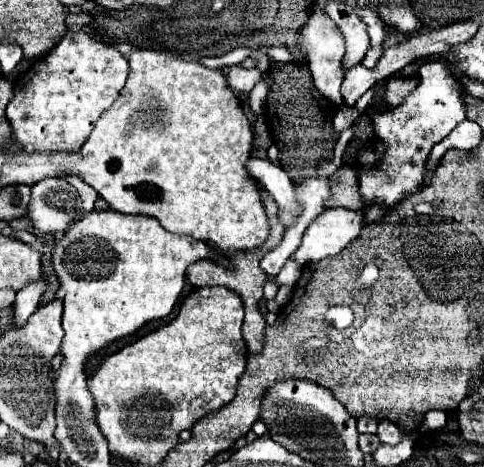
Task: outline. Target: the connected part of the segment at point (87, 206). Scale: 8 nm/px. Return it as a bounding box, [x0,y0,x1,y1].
[57,173,97,211]

